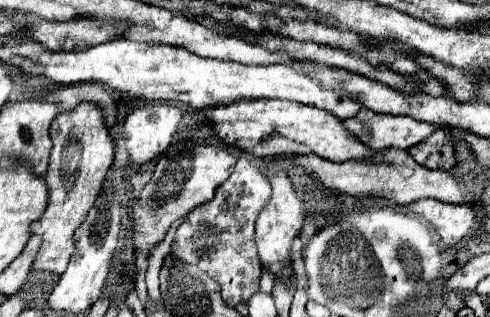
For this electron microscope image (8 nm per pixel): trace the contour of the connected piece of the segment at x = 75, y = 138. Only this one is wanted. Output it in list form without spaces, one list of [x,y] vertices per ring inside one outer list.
[[[81,102],[77,108],[55,116],[51,124],[51,140],[53,152],[49,170],[45,174],[49,186],[49,204],[45,214],[31,224],[31,232],[43,236],[33,270],[63,274],[75,248],[73,234],[85,220],[95,202],[95,192],[99,192],[105,174],[113,164],[115,142],[105,122],[103,108],[93,102]]]

